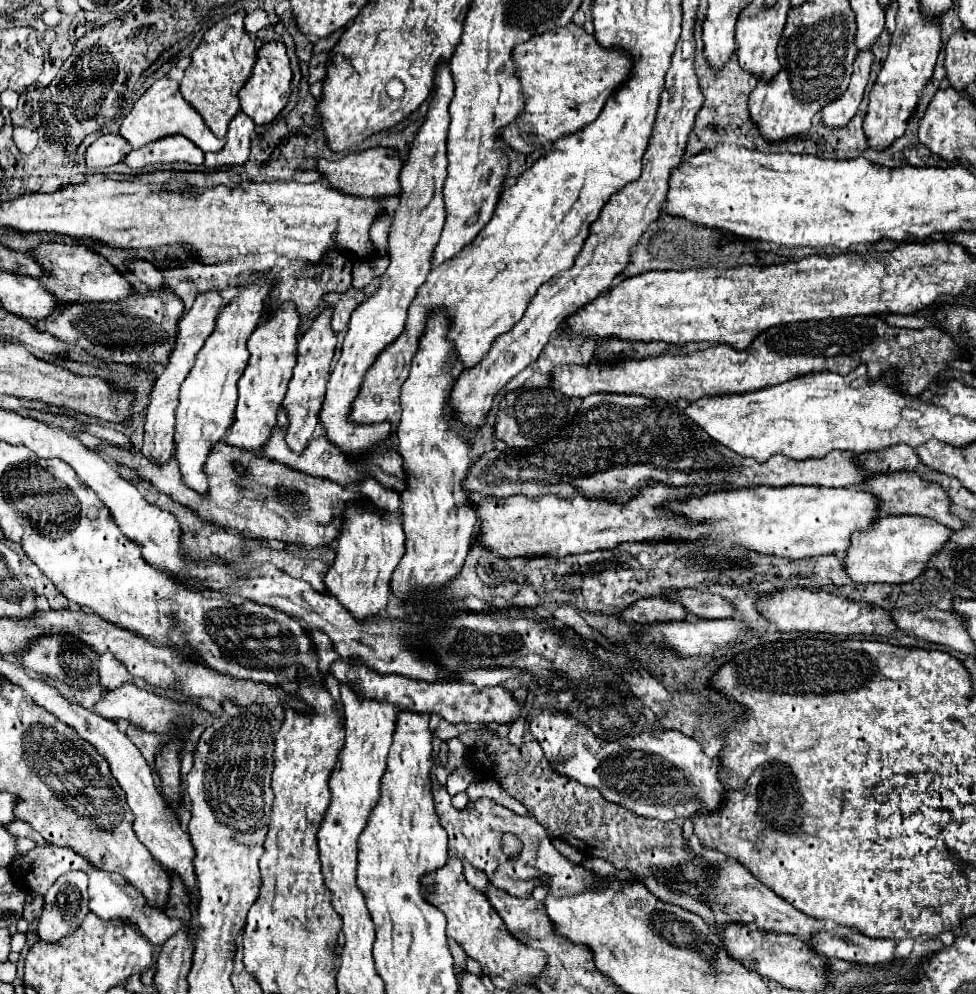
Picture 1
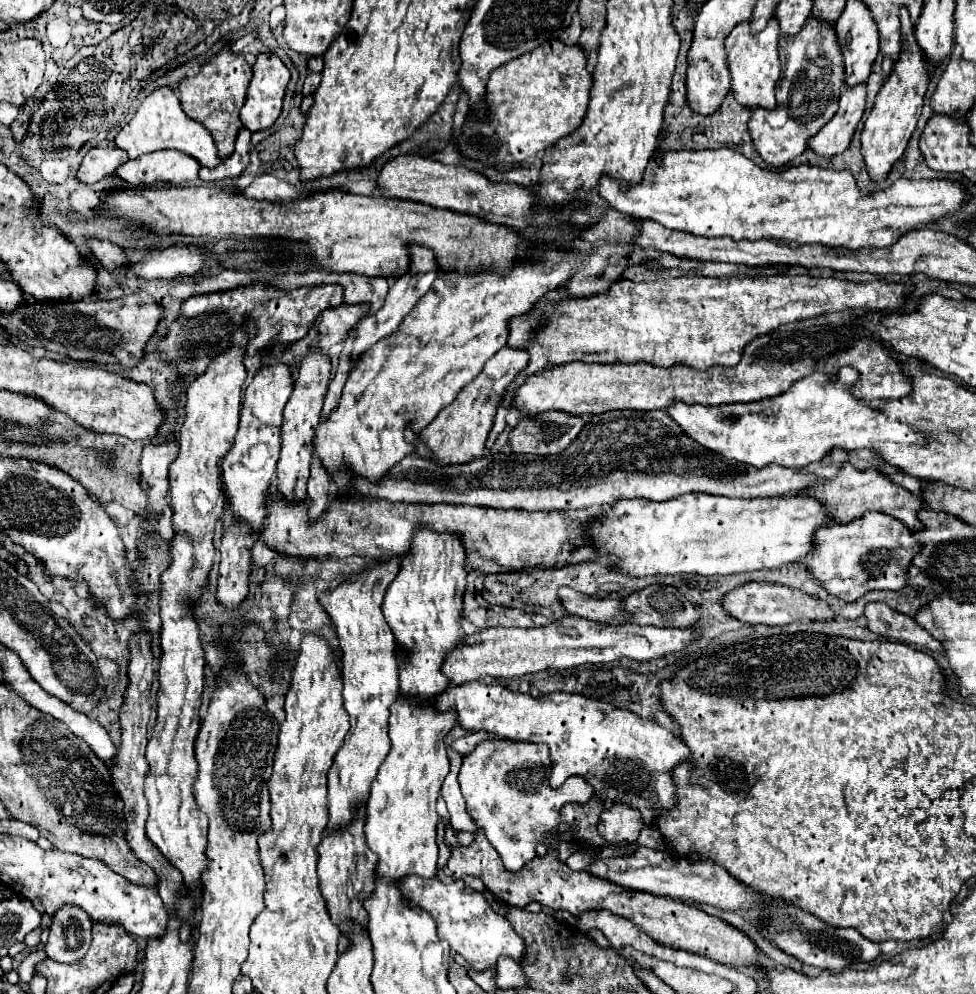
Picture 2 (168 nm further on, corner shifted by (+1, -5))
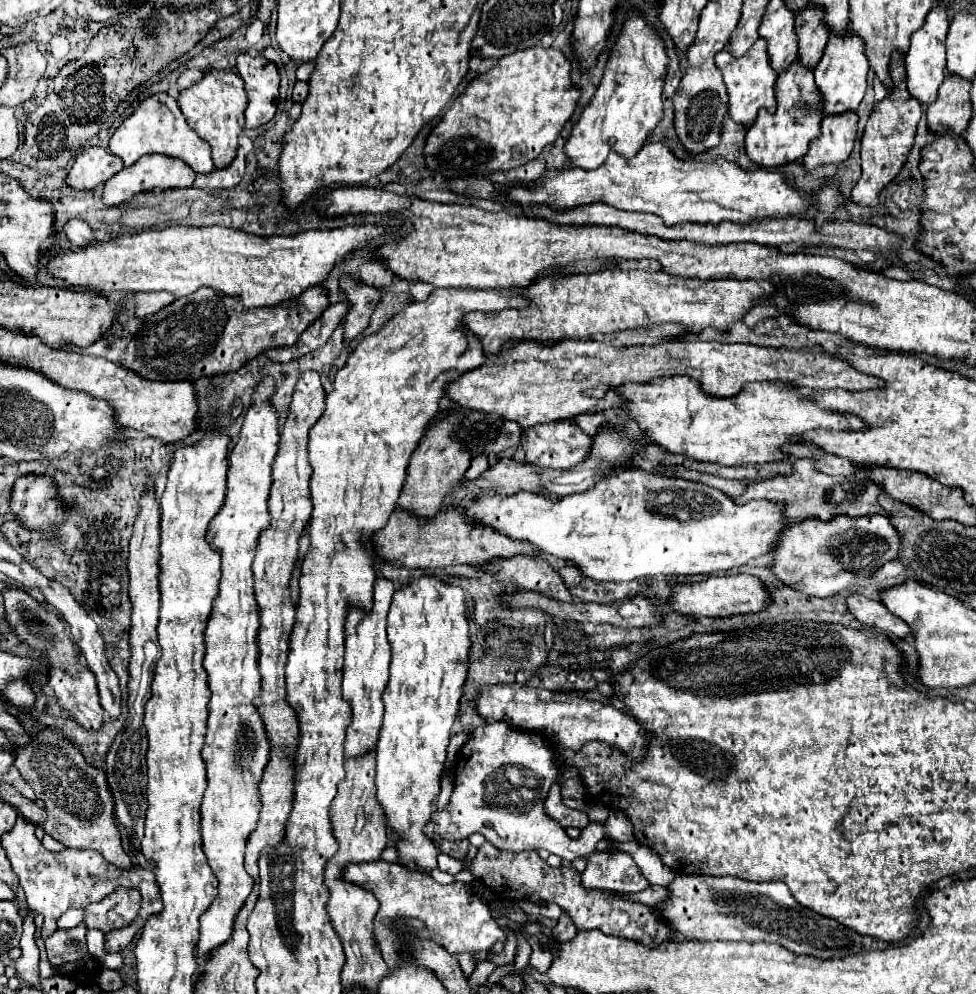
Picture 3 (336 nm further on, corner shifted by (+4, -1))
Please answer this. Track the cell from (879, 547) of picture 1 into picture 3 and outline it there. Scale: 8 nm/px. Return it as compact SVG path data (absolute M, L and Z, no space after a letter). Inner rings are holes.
M840 515L832 521L808 517L800 523L788 523L788 529L780 533L778 547L772 553L774 561L768 569L780 583L796 591L812 597L832 597L838 591L872 577L884 563L896 559L898 547L900 537L886 515Z

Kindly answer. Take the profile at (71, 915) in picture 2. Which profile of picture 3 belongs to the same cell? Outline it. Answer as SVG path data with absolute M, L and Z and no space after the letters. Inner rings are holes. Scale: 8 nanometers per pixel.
M86 925L74 929L58 929L46 939L46 953L54 967L76 963L88 955L86 949Z

